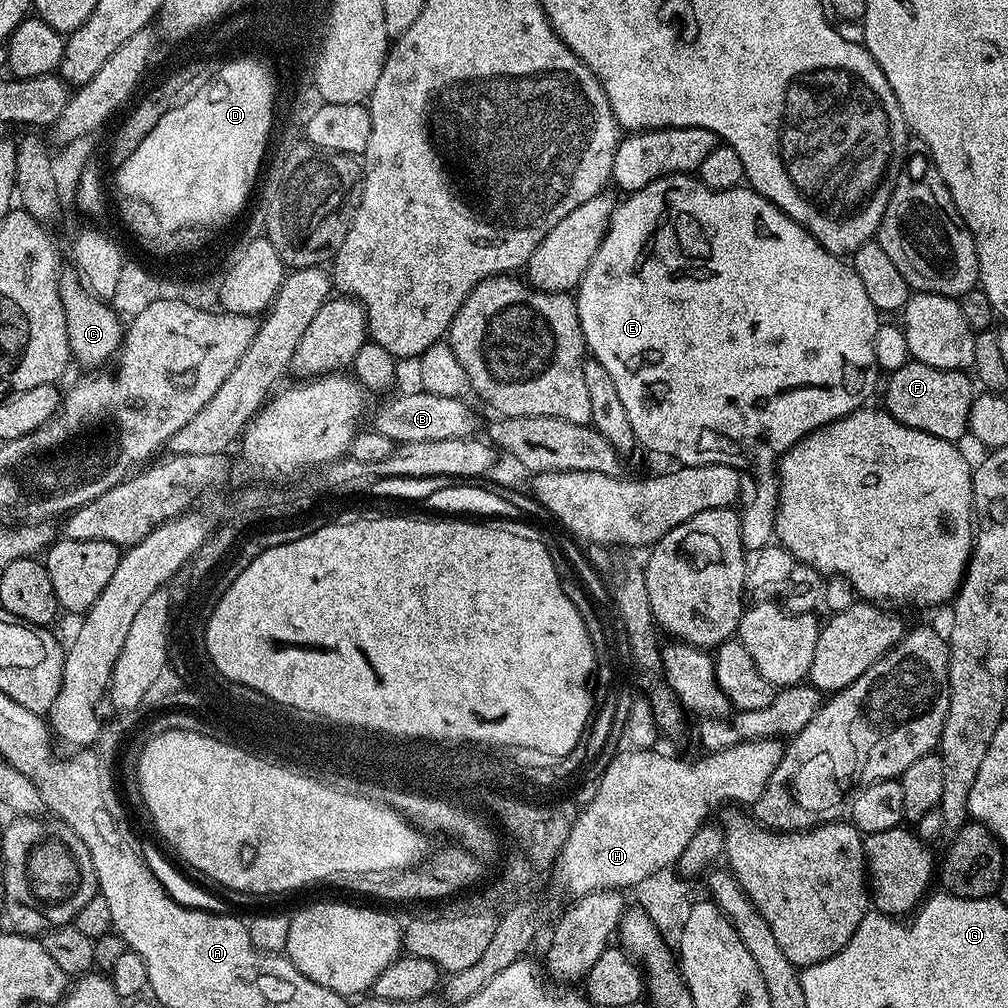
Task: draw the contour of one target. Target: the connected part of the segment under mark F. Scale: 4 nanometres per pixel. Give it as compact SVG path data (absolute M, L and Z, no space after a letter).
M909 362L902 365L897 372L891 373L887 379L882 404L898 422L914 430L934 434L934 438L953 442L960 442L964 435L969 435L974 380L967 371Z

